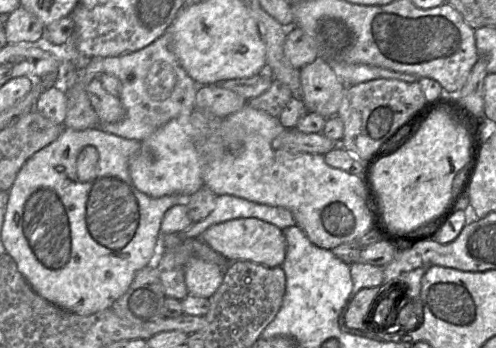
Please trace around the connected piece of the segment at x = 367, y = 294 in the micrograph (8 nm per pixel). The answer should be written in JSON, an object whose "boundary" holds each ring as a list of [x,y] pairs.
{"boundary":[[[381,284],[376,287],[361,289],[348,303],[343,313],[343,325],[345,328],[351,331],[369,331],[370,328],[367,326],[366,320],[370,313],[369,323],[372,321],[373,315],[375,314],[375,307],[373,309],[372,307],[375,301],[379,299],[379,296],[383,292],[385,296],[382,300],[390,294],[396,295],[394,286],[398,286],[398,284]]]}

